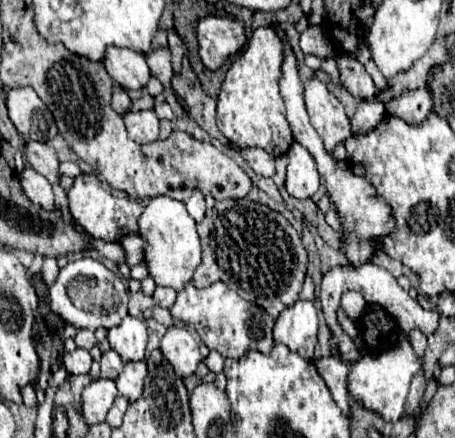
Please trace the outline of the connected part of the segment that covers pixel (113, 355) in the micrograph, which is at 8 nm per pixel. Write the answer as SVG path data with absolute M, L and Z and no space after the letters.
M110 349L106 353L102 353L102 361L100 361L100 377L106 377L106 379L116 379L120 375L120 369L124 367L120 355Z

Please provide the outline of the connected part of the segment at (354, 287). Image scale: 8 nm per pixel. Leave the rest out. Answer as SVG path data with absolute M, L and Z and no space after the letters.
M364 263L364 265L336 265L332 267L330 271L324 273L322 277L322 283L320 283L320 303L322 303L322 313L324 313L324 321L330 329L330 349L332 353L338 353L346 363L354 363L356 359L360 359L360 351L356 349L354 341L349 337L349 335L342 329L341 325L337 319L337 310L340 307L340 297L342 293L346 291L358 291L362 293L370 303L380 303L398 323L398 327L408 333L412 329L420 329L424 335L432 335L438 327L438 313L436 311L424 311L414 299L410 299L410 295L396 283L396 277L376 265L376 263Z

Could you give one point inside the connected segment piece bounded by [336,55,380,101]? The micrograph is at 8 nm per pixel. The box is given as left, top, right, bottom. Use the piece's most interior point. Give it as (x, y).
(354, 77)

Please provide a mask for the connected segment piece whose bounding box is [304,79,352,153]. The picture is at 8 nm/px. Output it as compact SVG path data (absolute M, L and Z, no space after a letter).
M310 79L304 89L304 101L310 115L310 123L324 141L328 153L342 141L346 141L350 131L350 121L344 113L342 103L328 91L328 87L320 79Z

